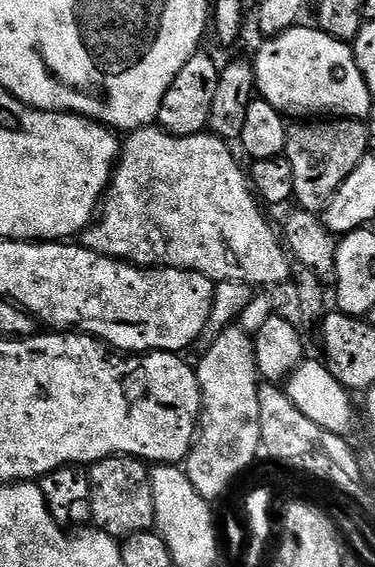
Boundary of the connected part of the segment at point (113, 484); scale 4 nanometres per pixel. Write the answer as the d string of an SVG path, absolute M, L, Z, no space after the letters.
M105 457L88 470L91 483L91 521L109 537L124 539L154 528L157 516L151 491L150 466L135 457Z

